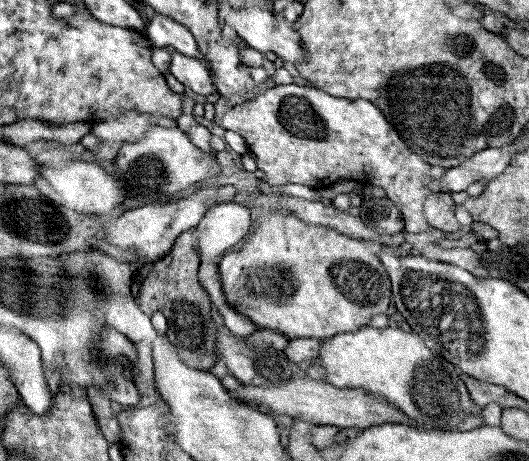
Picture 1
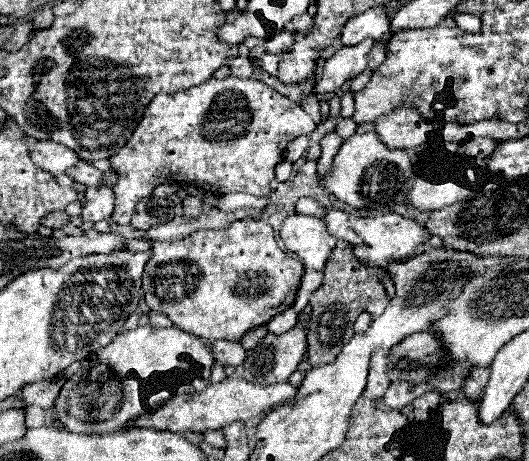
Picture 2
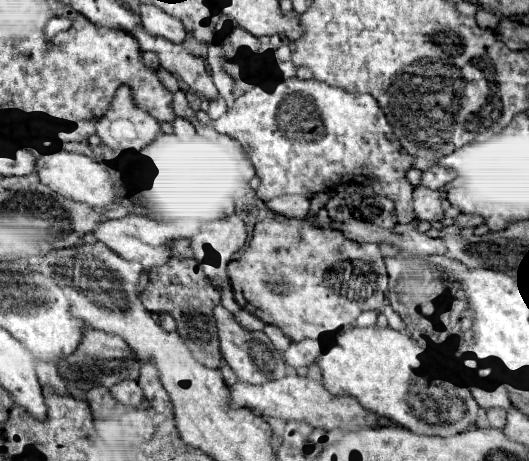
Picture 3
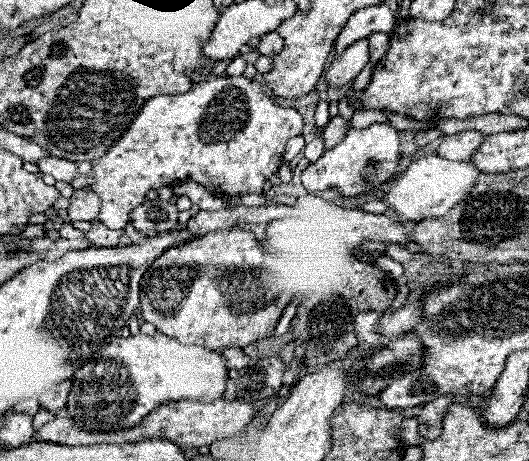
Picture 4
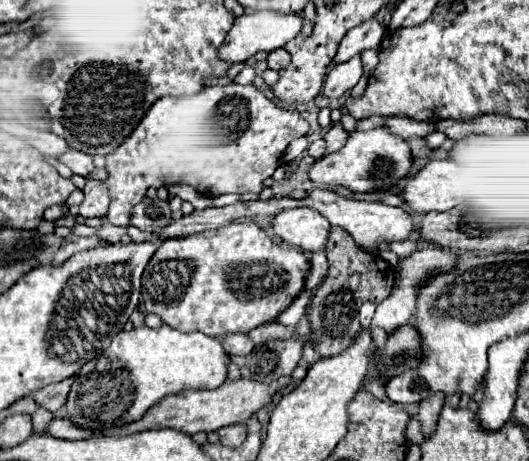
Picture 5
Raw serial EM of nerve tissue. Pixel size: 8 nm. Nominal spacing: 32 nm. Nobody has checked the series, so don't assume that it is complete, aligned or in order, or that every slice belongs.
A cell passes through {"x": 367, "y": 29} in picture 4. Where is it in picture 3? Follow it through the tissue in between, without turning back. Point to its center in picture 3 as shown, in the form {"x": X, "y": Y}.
{"x": 155, "y": 23}

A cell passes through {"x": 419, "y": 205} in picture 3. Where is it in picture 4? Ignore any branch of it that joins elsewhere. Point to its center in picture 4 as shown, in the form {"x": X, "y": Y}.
{"x": 85, "y": 204}

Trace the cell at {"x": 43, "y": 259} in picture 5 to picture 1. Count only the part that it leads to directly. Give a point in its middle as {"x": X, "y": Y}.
{"x": 518, "y": 265}

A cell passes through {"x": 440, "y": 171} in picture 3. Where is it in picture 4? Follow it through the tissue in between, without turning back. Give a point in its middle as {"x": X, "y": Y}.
{"x": 65, "y": 171}

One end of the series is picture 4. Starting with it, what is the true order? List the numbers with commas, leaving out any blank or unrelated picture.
4, 5, 1, 2, 3

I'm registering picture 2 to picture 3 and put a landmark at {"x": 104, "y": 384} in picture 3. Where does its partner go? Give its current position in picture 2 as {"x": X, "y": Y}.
{"x": 424, "y": 384}

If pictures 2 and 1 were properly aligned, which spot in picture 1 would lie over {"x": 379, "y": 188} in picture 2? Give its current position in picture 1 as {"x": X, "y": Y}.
{"x": 146, "y": 182}

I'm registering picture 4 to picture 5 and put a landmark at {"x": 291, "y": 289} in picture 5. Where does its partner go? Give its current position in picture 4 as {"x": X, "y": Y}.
{"x": 280, "y": 299}

